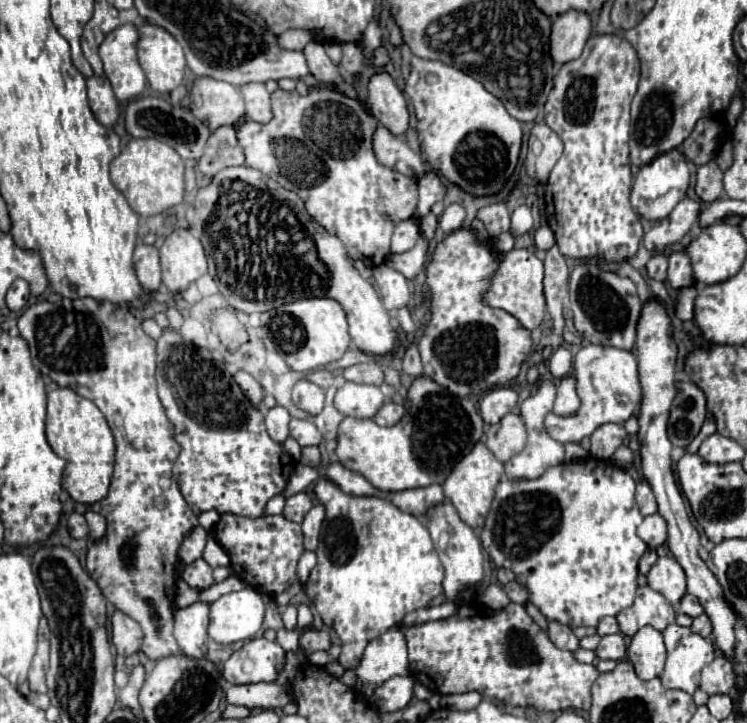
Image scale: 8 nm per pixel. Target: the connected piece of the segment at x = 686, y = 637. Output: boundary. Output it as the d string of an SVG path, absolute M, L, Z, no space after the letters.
M670 624L662 636L668 650L662 684L692 694L700 686L700 670L716 656L712 642L678 624Z

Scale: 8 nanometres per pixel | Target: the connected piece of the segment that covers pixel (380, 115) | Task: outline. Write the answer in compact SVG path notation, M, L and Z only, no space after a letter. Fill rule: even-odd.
M376 74L368 84L368 104L372 116L394 136L402 136L408 130L408 106L404 94L398 90L388 74Z

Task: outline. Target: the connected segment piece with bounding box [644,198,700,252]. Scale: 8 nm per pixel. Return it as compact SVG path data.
M684 198L680 200L680 204L658 224L654 224L650 228L650 232L644 236L644 246L650 252L662 252L666 246L680 242L684 238L684 234L692 228L692 224L696 222L700 214L700 204Z

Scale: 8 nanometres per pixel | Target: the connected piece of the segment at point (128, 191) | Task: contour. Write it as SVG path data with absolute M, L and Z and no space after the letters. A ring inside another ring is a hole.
M132 138L118 158L110 164L110 178L114 186L124 194L130 208L140 216L156 216L172 206L178 206L184 198L184 160L180 154L160 140L136 140Z

